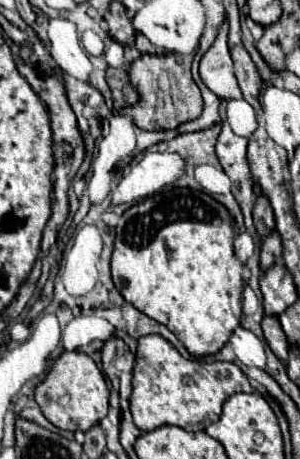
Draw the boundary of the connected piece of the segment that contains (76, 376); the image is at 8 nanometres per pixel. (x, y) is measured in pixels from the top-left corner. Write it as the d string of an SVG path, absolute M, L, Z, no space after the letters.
M63 352L47 378L35 388L35 400L43 412L43 416L61 430L83 430L87 432L91 426L99 424L107 416L107 400L109 390L105 378L97 364L83 352Z

